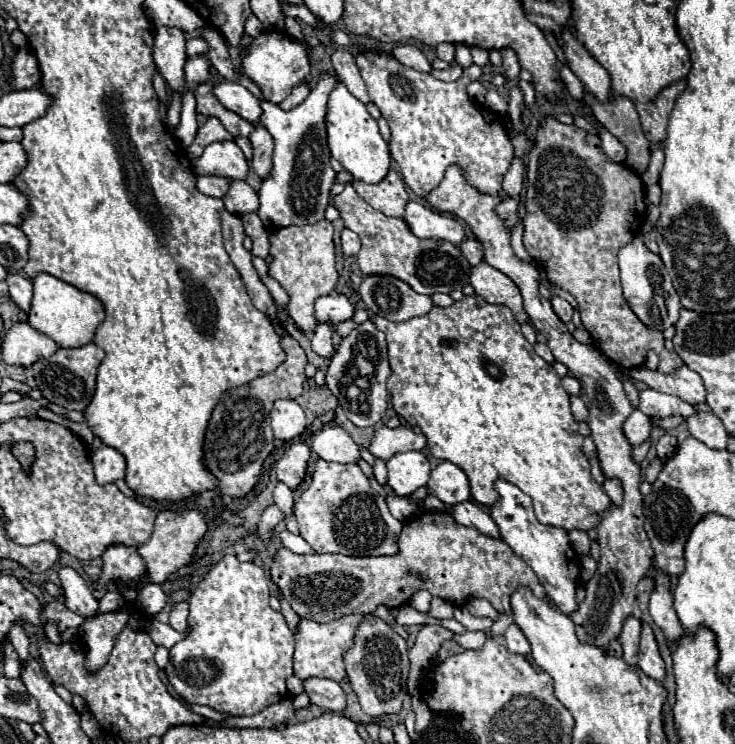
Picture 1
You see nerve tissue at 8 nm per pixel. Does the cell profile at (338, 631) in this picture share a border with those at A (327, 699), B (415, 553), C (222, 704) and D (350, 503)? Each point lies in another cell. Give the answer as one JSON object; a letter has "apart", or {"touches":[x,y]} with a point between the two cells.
{"A":{"touches":[321,677]},"B":{"touches":[330,621]},"C":{"touches":[293,652]},"D":"apart"}

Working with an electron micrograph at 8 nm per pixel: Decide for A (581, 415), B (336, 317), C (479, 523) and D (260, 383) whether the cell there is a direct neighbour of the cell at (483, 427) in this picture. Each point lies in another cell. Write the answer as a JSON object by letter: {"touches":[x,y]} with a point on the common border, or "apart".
{"A":{"touches":[571,411]},"B":"apart","C":{"touches":[478,504]},"D":"apart"}

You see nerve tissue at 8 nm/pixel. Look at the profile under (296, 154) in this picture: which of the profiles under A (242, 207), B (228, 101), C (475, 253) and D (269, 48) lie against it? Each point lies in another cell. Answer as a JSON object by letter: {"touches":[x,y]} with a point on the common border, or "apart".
{"A":{"touches":[259,203]},"B":{"touches":[262,111]},"C":"apart","D":{"touches":[271,101]}}

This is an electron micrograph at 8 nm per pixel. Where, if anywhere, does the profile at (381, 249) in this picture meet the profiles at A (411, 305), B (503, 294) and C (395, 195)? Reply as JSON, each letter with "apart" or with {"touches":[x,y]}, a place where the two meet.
{"A":{"touches":[399,279]},"B":{"touches":[469,274]},"C":{"touches":[371,205]}}

